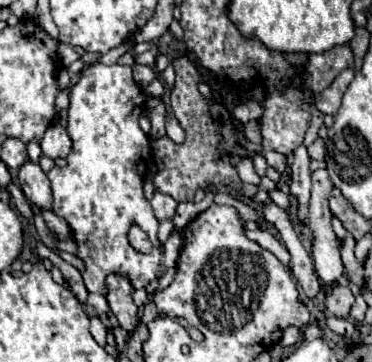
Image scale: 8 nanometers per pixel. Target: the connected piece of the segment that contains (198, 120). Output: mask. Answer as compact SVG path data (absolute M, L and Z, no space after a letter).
M181 54L173 60L173 66L175 66L175 86L171 90L171 108L173 108L173 114L179 120L179 124L183 126L187 136L185 136L183 144L175 144L169 138L159 138L151 144L153 154L159 154L159 158L165 164L165 170L151 176L155 190L175 198L177 202L191 202L197 188L205 190L211 184L225 186L235 196L239 196L239 194L241 196L255 196L257 186L243 184L237 176L237 170L231 166L229 156L219 152L219 148L217 148L221 134L215 126L213 116L209 114L209 102L197 90L197 82L201 80L201 74L197 72L195 64L187 56Z

